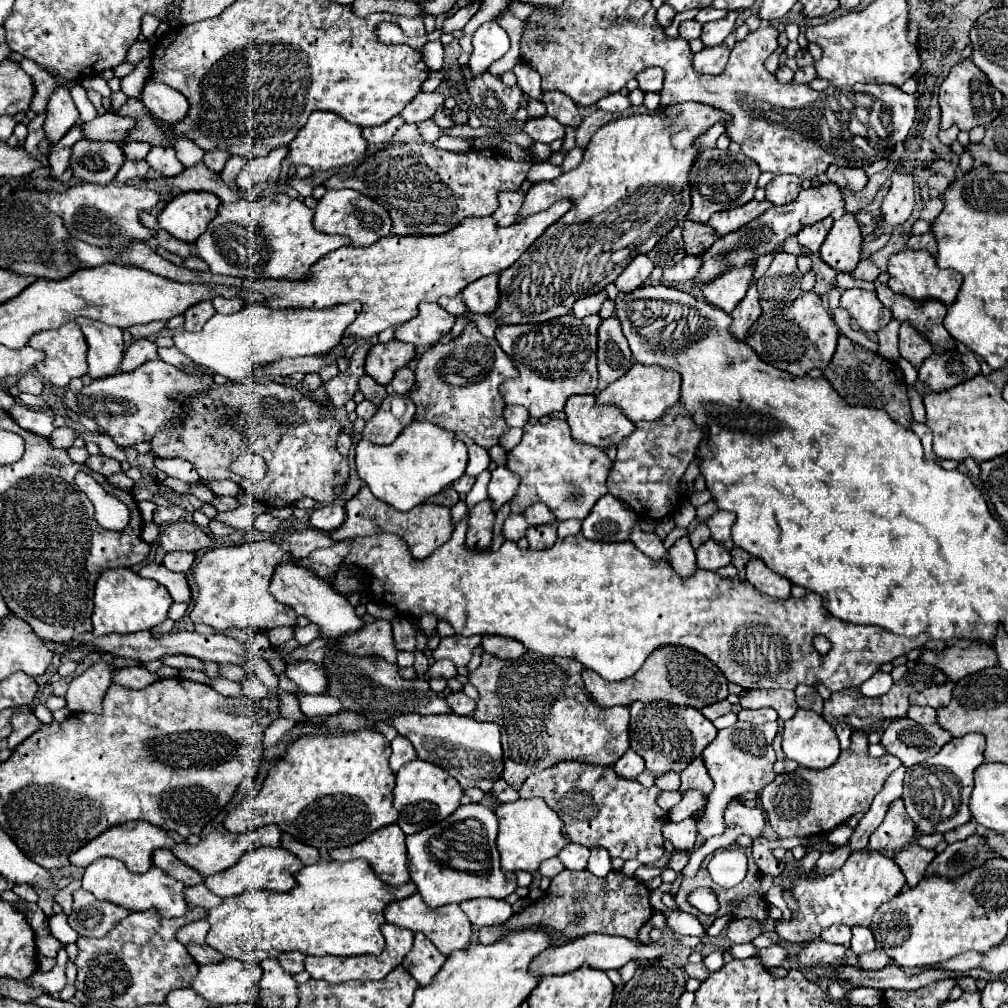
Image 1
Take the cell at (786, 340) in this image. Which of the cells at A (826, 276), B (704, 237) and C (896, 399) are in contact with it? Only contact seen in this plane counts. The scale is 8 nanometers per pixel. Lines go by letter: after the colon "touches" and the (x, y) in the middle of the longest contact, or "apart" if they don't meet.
A: touches (817, 295)
B: apart
C: touches (833, 354)

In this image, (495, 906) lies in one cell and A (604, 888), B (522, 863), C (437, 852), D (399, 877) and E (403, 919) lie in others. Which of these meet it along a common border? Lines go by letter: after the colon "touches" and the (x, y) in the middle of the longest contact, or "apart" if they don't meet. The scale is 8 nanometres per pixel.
A: touches (497, 925)
B: apart
C: touches (482, 897)
D: apart
E: touches (465, 915)

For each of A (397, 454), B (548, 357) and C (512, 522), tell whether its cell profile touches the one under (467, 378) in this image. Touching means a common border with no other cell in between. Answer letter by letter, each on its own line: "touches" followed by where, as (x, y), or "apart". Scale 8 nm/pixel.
A: touches (435, 424)
B: touches (511, 361)
C: apart

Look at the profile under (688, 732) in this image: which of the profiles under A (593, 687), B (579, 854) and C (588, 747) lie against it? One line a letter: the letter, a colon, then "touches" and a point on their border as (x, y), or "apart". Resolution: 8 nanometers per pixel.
A: touches (665, 701)
B: apart
C: touches (628, 727)

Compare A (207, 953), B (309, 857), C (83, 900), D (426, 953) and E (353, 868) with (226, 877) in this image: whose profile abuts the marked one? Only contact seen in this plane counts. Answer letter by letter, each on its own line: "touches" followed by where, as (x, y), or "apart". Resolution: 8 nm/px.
A: apart
B: touches (293, 855)
C: apart
D: apart
E: touches (269, 890)

